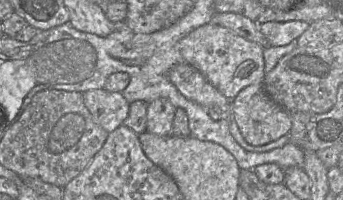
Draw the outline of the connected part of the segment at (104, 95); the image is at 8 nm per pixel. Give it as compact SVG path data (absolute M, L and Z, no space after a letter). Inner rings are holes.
M89 90L83 93L83 99L93 120L108 133L122 125L129 114L130 104L121 92Z

